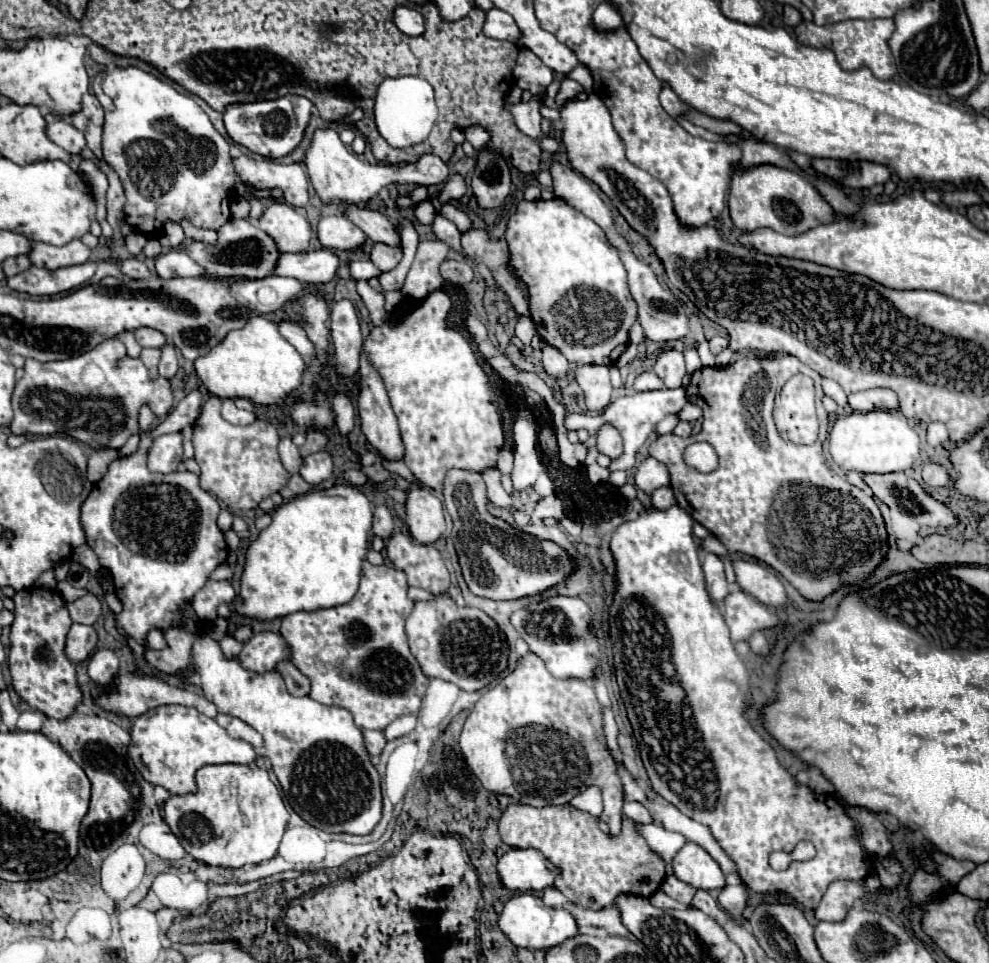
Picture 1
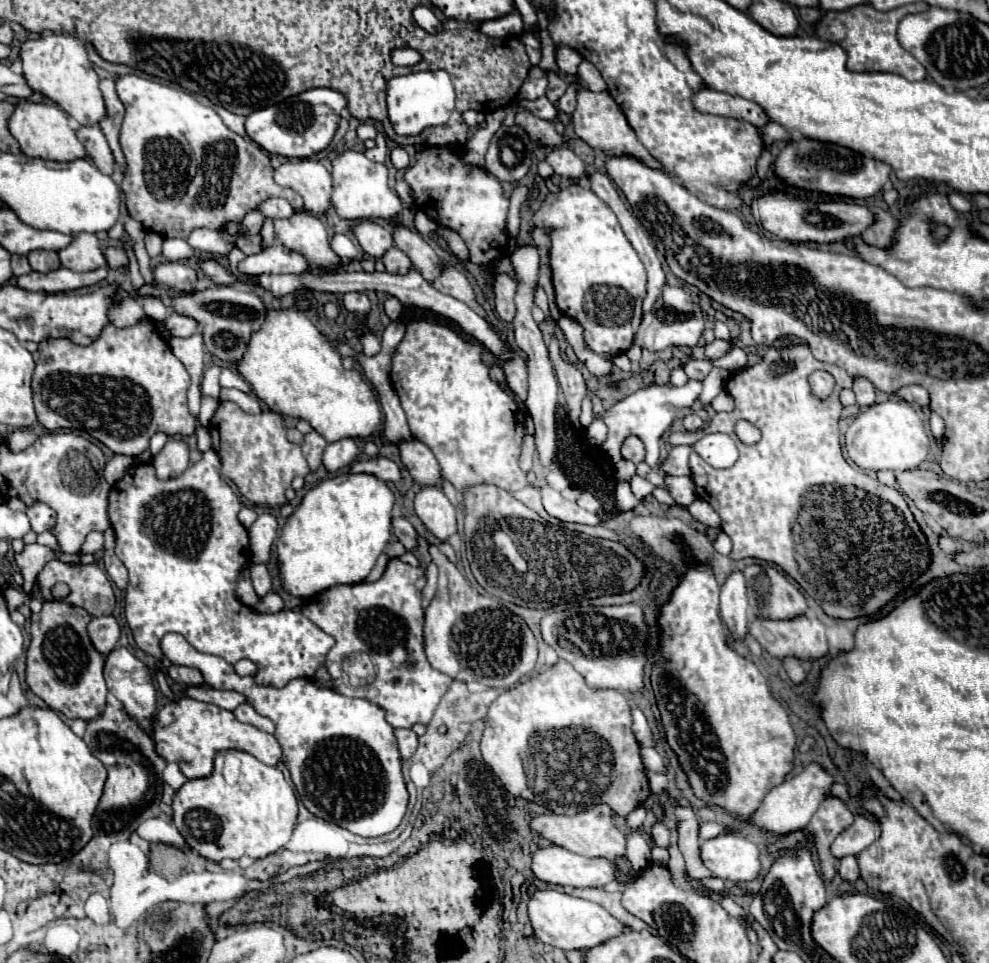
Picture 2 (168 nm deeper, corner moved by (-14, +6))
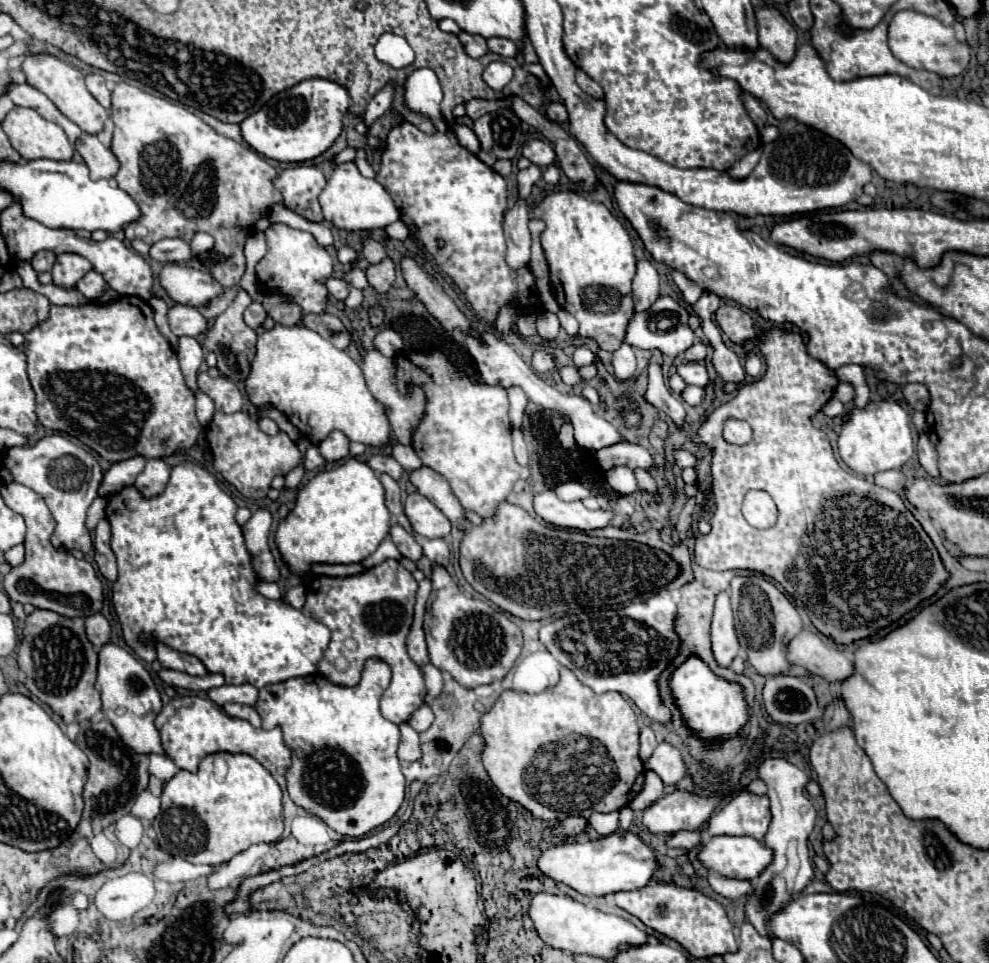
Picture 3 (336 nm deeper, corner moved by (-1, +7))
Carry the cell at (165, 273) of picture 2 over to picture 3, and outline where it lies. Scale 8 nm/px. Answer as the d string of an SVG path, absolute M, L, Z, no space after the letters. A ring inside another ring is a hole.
M166 264L158 280L174 302L186 306L206 306L214 296L224 292L206 270L184 264Z

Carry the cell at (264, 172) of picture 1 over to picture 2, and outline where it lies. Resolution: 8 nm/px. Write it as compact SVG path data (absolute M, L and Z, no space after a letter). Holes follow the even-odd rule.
M315 159L287 161L275 169L281 187L295 189L305 203L305 211L319 217L331 209L331 175Z

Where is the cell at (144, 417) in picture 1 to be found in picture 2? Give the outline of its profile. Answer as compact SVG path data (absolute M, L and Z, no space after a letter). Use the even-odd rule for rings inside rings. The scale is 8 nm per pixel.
M155 433L155 435L151 437L151 447L149 447L149 449L151 449L151 457L149 457L145 463L153 463L155 453L159 453L165 443L167 443L167 435L165 435L165 433Z

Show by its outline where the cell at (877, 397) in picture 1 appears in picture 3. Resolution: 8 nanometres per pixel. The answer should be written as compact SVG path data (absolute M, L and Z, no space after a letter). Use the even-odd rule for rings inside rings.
M906 384L906 386L902 388L902 392L904 392L906 402L908 402L914 410L920 410L920 412L926 410L928 400L930 400L926 386L922 386L922 384Z

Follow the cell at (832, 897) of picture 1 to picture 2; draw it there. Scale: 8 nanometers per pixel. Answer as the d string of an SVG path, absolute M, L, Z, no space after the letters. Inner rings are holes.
M843 857L841 863L839 863L839 875L845 879L845 881L855 881L859 879L859 865L857 865L857 859L855 857Z

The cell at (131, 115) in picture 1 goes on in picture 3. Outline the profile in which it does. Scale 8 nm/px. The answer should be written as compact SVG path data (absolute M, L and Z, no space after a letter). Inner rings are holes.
M123 80L114 86L114 90L112 90L112 120L114 120L112 152L114 152L114 156L116 156L118 162L120 162L120 170L116 172L116 182L118 182L118 188L124 190L126 194L130 194L130 196L136 200L136 204L140 206L140 216L124 228L124 234L126 234L126 240L140 238L140 240L144 240L146 244L154 244L154 242L158 242L158 240L162 240L162 238L182 238L182 240L190 242L192 236L194 236L194 232L200 232L200 230L202 230L202 232L208 232L208 234L212 234L214 240L216 240L214 252L222 252L224 256L232 256L232 258L230 258L230 264L216 264L214 268L208 268L208 270L212 272L212 276L214 276L224 288L232 288L232 286L240 280L240 276L244 274L244 264L246 264L246 260L244 260L242 248L244 248L246 236L252 232L254 222L256 222L260 216L264 216L272 204L282 202L282 194L272 186L272 178L276 176L276 170L274 170L260 154L256 154L256 152L250 150L250 148L240 146L240 144L234 142L232 138L226 138L226 136L214 132L202 118L198 118L194 112L190 112L190 110L188 110L189 108L189 106L180 104L180 102L174 102L174 100L166 98L162 93L154 90L154 88L143 85L141 82L138 82L138 80Z

